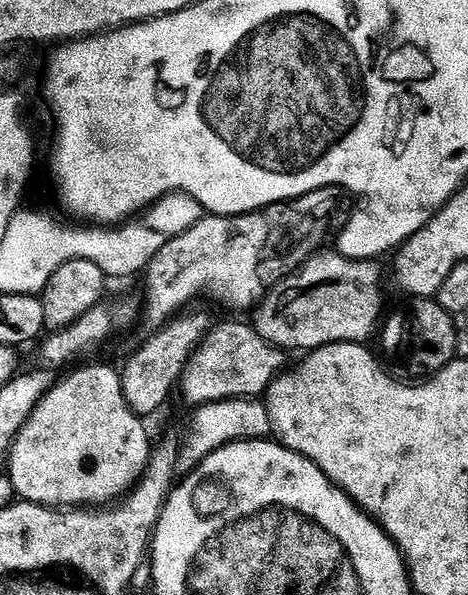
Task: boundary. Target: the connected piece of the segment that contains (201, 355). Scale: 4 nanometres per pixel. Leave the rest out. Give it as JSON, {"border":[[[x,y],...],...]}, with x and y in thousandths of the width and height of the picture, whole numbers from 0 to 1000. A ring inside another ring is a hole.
{"border":[[[532,543],[526,545],[466,545],[447,553],[434,565],[429,578],[406,593],[406,607],[389,624],[385,640],[385,659],[402,677],[412,682],[436,679],[459,679],[466,672],[524,672],[528,669],[551,669],[566,661],[585,640],[588,632],[605,624],[603,598],[605,587],[588,585],[573,576]]]}

